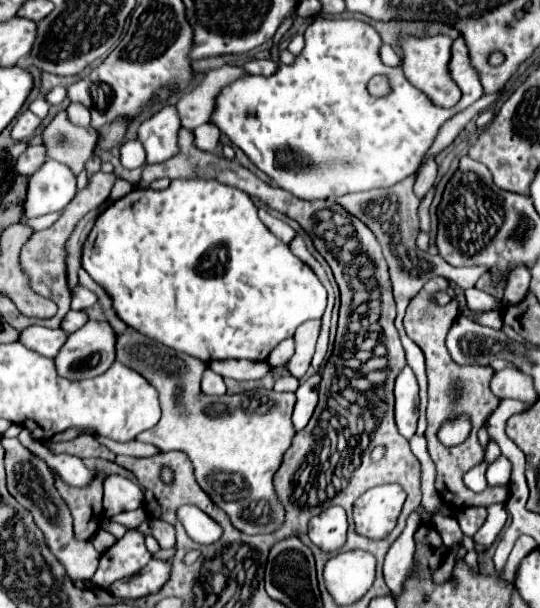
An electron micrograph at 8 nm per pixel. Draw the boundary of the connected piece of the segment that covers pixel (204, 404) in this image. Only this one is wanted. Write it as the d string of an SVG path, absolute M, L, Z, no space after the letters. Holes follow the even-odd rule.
M108 293L98 297L104 305L106 321L118 335L116 361L144 375L160 393L162 419L148 431L142 431L136 441L156 445L160 451L188 453L200 487L218 507L230 515L232 525L242 533L262 535L280 529L280 525L284 525L286 513L280 505L280 499L276 497L272 477L276 469L280 469L280 459L296 435L292 425L296 395L276 391L295 392L300 381L286 374L276 381L273 388L275 391L258 387L236 395L204 395L200 391L200 381L204 369L208 369L206 361L178 353L158 341L152 341L150 337L144 337L140 331L124 325L124 321L116 317ZM214 475L222 475L224 479L212 479Z

